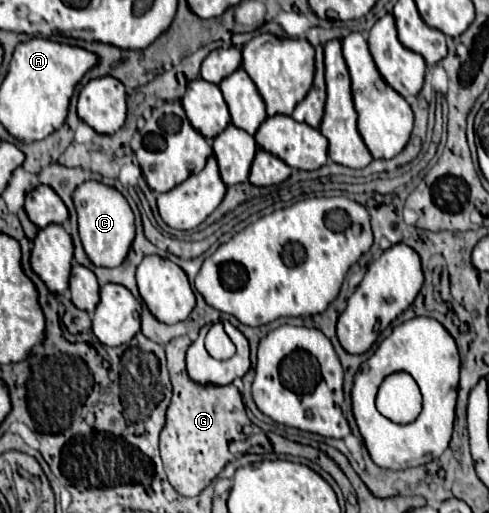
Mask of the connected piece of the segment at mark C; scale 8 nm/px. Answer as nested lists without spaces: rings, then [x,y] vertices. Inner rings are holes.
[[[87,181],[75,189],[73,201],[77,207],[77,215],[79,215],[79,235],[87,251],[87,257],[99,267],[121,265],[135,237],[133,211],[129,203],[125,201],[125,197],[113,187],[107,187],[97,181]]]

